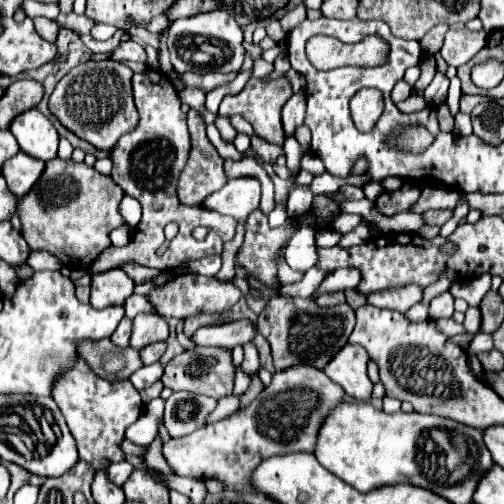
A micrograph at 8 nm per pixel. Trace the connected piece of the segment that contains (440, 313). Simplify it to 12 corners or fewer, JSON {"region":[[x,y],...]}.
{"region":[[443,292],[431,300],[429,318],[451,318],[453,296]]}

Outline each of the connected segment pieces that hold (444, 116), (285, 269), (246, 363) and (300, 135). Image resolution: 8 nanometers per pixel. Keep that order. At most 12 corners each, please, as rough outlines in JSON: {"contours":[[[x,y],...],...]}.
{"contours":[[[445,102],[439,104],[441,130],[453,130],[453,116]],[[285,262],[279,264],[279,282],[291,284],[301,278]],[[253,342],[243,346],[241,368],[247,374],[259,370],[259,350]],[[300,126],[294,134],[305,152],[309,152],[311,131]]]}

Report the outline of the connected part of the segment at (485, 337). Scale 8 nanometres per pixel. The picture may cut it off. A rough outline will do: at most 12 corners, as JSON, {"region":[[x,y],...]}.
{"region":[[476,334],[469,346],[469,356],[493,350],[489,334]]}

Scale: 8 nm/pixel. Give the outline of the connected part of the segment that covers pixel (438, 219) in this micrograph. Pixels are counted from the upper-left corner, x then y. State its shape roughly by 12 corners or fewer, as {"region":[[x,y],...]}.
{"region":[[427,210],[427,224],[443,226],[451,218],[451,210]]}

